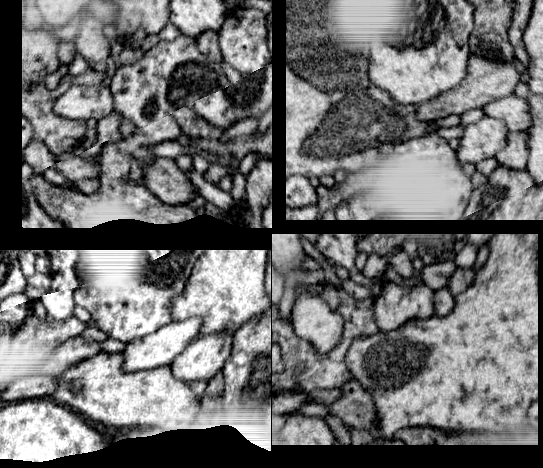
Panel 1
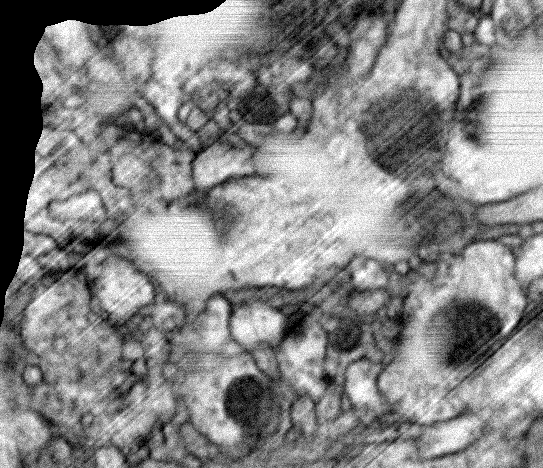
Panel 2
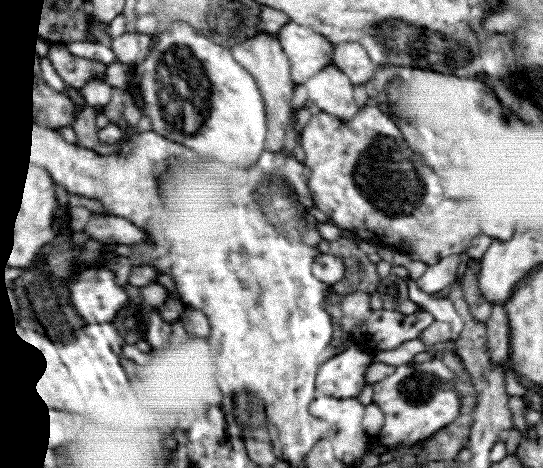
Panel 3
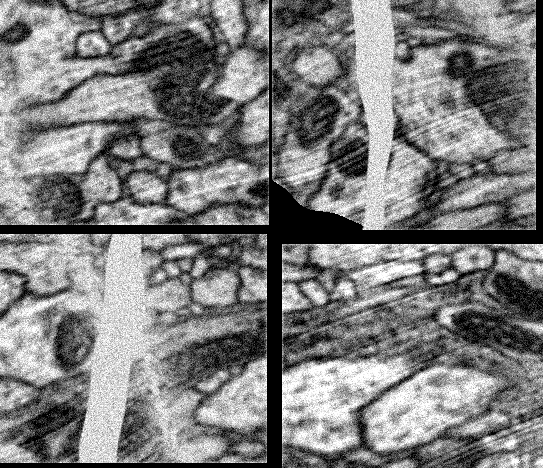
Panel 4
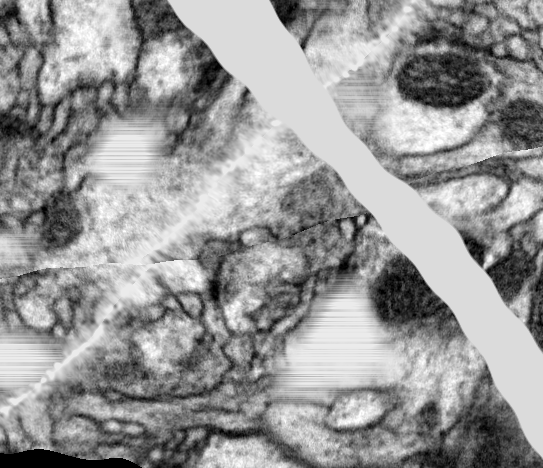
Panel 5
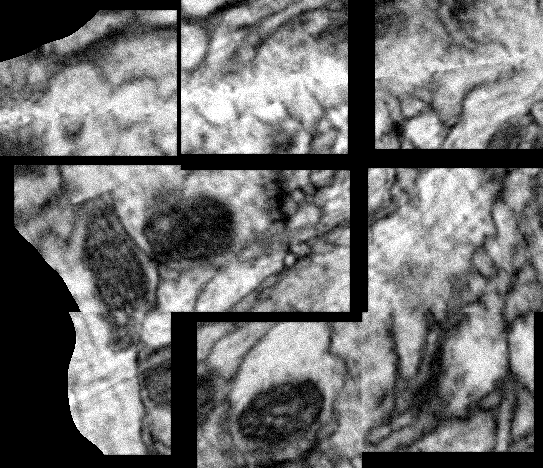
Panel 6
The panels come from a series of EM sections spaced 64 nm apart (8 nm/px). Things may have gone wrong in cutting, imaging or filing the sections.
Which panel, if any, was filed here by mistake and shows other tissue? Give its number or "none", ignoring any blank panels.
4

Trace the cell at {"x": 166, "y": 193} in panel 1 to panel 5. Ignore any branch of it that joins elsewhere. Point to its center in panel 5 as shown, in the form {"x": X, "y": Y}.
{"x": 72, "y": 430}

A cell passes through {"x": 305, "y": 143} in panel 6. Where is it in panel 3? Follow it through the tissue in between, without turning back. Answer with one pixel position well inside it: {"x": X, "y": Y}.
{"x": 441, "y": 308}

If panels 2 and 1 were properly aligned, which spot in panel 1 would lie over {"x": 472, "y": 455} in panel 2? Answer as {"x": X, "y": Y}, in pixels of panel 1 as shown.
{"x": 166, "y": 372}

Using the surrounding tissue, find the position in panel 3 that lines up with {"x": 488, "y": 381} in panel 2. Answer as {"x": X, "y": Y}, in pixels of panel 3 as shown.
{"x": 449, "y": 160}

